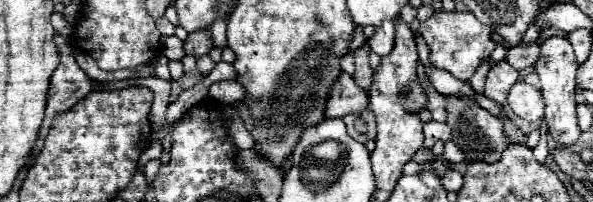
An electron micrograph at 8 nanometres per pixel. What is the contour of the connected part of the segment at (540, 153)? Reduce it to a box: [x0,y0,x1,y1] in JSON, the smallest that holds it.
[533,123,549,163]

